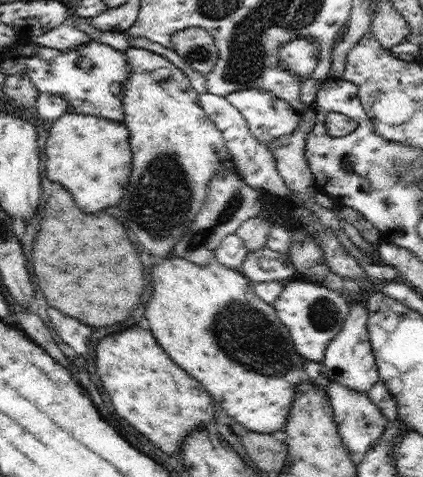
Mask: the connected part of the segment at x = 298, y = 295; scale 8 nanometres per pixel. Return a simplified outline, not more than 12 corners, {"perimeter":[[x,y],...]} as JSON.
{"perimeter":[[302,279],[273,307],[303,357],[323,363],[349,301]]}

